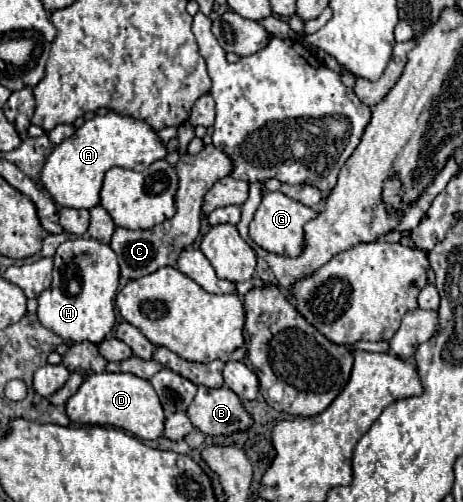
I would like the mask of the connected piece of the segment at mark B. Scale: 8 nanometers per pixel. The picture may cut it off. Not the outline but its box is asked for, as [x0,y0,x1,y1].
[186,385,254,437]

